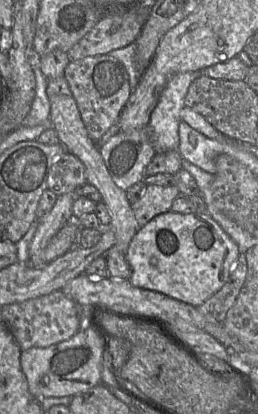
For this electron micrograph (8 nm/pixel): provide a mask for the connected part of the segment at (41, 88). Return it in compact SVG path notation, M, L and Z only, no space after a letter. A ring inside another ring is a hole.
M32 49L31 66L35 76L35 98L24 126L38 126L50 120L50 100L47 96L48 79L41 71L41 56Z

